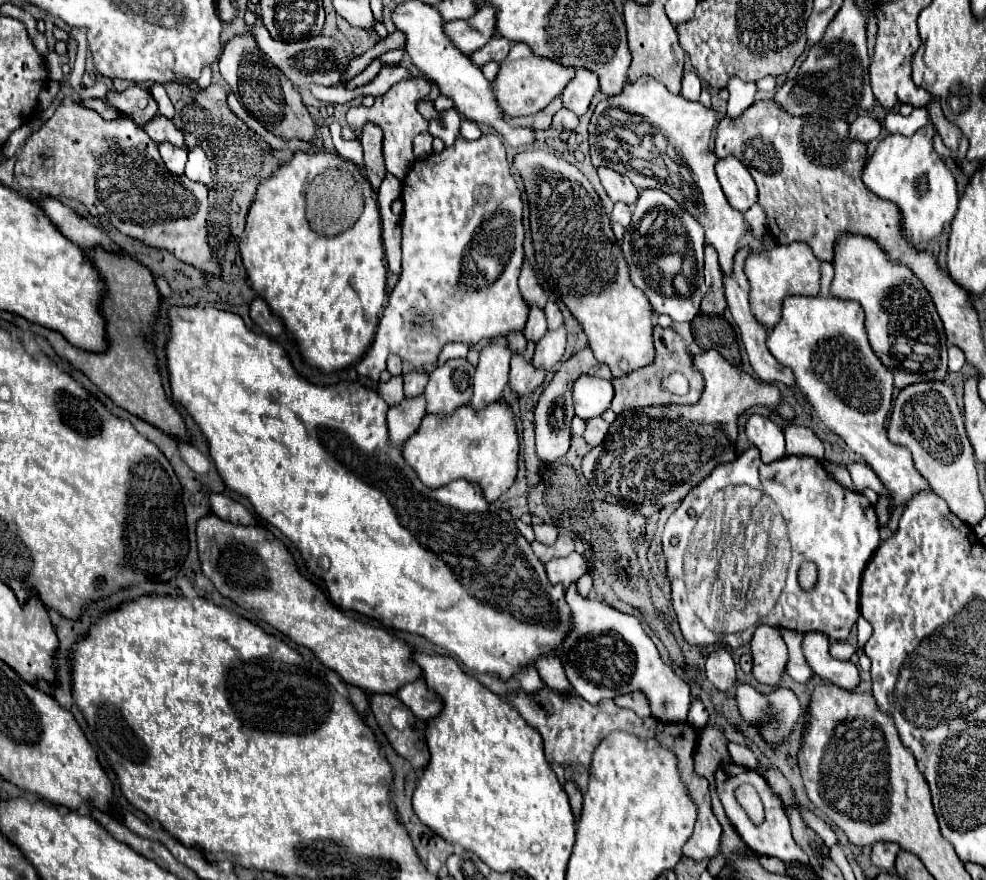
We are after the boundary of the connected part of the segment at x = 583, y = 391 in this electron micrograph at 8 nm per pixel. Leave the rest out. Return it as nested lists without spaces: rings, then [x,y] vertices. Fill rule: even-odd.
[[[582,375],[574,383],[572,399],[574,399],[574,409],[580,419],[592,419],[602,415],[612,401],[614,389],[610,381],[604,381],[600,377],[592,375]]]

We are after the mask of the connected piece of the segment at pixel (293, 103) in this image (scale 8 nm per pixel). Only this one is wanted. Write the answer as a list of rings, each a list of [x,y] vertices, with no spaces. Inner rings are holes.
[[[244,33],[240,37],[234,37],[226,43],[224,53],[218,61],[222,77],[230,83],[232,93],[238,97],[242,107],[260,121],[272,135],[280,137],[282,141],[312,141],[316,135],[314,121],[308,113],[308,109],[302,103],[300,93],[294,89],[294,85],[278,71],[278,67],[272,67],[272,63],[260,55],[260,49],[256,47],[252,33]]]

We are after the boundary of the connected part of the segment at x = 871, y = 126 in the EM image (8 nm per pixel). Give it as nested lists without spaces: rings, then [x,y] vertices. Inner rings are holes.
[[[858,115],[858,119],[850,125],[850,139],[856,139],[860,143],[868,143],[876,139],[882,131],[880,121],[876,121],[870,115]]]

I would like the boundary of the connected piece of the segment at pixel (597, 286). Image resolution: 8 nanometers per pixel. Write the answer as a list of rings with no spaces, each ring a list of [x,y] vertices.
[[[524,151],[524,153],[520,153],[520,177],[522,177],[522,181],[524,181],[524,191],[526,191],[526,195],[528,195],[528,205],[530,205],[530,207],[528,207],[528,209],[530,209],[530,235],[532,235],[534,259],[536,259],[536,265],[538,265],[538,269],[540,269],[540,275],[542,275],[542,279],[546,281],[548,289],[550,289],[556,297],[560,297],[560,299],[564,301],[564,305],[570,309],[572,317],[582,325],[582,329],[584,329],[584,333],[586,333],[586,337],[588,337],[588,347],[594,351],[596,359],[598,359],[600,363],[610,365],[612,375],[618,375],[618,377],[628,375],[628,373],[632,373],[632,371],[636,371],[636,369],[640,369],[640,367],[650,365],[652,359],[654,359],[654,345],[652,345],[652,327],[654,327],[654,321],[652,321],[652,307],[650,307],[646,295],[644,295],[638,287],[634,287],[632,281],[630,281],[628,265],[626,265],[626,261],[624,261],[624,257],[622,257],[622,251],[620,251],[620,247],[618,247],[618,243],[616,243],[616,237],[614,237],[614,233],[612,233],[612,227],[610,227],[610,217],[604,213],[604,207],[602,207],[602,203],[600,203],[600,199],[598,199],[598,195],[596,195],[592,183],[590,183],[574,165],[566,163],[564,159],[556,157],[556,155],[550,153],[550,151]]]

